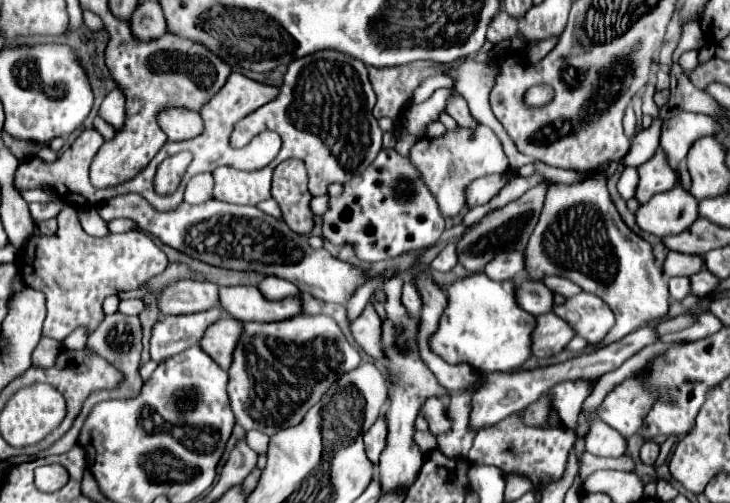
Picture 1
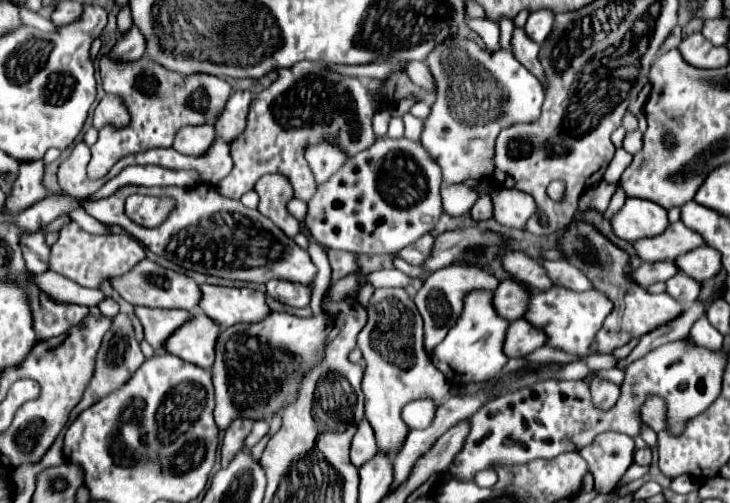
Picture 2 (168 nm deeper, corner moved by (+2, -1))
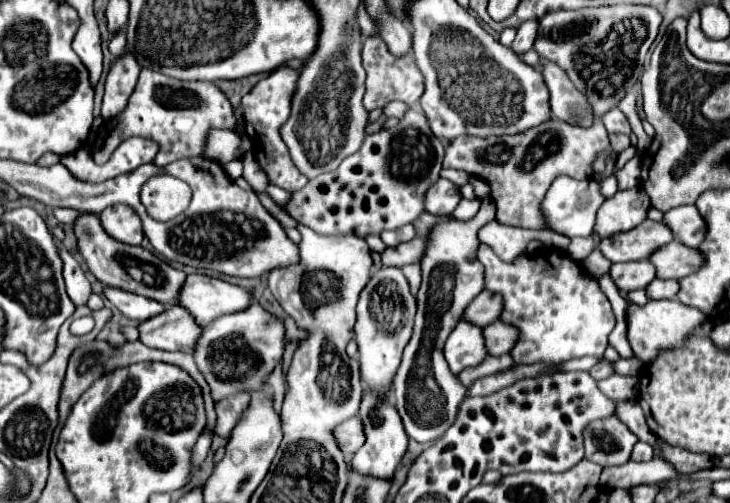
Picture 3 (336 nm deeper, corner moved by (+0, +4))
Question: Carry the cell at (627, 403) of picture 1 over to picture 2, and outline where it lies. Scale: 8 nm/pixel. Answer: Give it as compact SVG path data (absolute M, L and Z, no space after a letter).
M593 378L591 380L591 396L593 396L593 402L597 406L601 406L603 410L609 410L617 398L619 398L621 390L617 384L613 382L607 382L607 380L601 380L601 378Z

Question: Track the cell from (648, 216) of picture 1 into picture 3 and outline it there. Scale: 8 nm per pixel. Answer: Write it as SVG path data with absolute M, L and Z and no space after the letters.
M641 187L629 191L617 191L599 207L595 231L601 237L611 237L615 233L635 229L643 221L647 221L649 209L651 201Z

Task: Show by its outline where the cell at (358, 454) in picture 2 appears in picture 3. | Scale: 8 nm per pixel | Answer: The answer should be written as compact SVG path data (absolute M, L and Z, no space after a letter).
M353 417L349 421L345 421L343 425L337 427L337 443L341 445L341 451L351 457L365 441L363 435L363 421L359 421L359 417Z

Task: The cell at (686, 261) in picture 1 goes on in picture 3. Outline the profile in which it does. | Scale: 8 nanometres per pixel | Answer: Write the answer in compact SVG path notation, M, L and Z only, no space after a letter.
M631 261L631 263L615 263L609 269L611 277L615 279L619 291L635 291L647 287L655 279L655 265L649 261Z

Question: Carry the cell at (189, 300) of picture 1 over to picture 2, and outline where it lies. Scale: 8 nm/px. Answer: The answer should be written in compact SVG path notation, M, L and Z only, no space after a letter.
M147 258L143 262L137 262L129 272L125 272L121 276L111 276L109 284L113 286L113 290L117 290L121 294L121 298L125 298L129 304L135 304L135 306L195 310L197 298L199 298L199 286L191 276L179 274L175 270L167 270Z

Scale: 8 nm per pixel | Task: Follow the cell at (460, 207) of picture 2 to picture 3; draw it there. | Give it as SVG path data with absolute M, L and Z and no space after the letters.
M439 179L425 195L425 211L433 215L451 215L461 201L459 187L447 179Z

